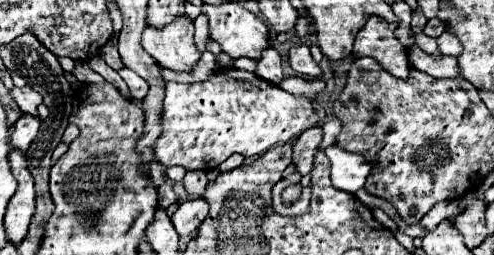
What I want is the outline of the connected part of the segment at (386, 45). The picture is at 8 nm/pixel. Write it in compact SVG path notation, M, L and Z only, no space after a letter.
M369 17L365 27L355 37L355 57L373 57L385 71L399 79L407 79L409 75L409 59L407 49L395 39L393 31L399 23L385 23L383 19Z

